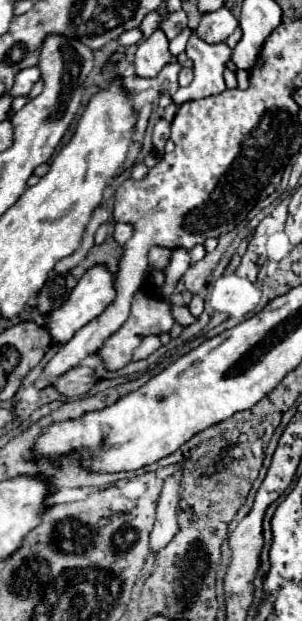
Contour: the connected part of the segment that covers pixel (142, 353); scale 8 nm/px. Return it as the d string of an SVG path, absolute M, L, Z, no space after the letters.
M145 337L145 339L141 341L141 345L135 349L135 353L133 353L133 361L147 359L147 357L149 357L151 353L155 353L159 347L161 347L159 337Z

